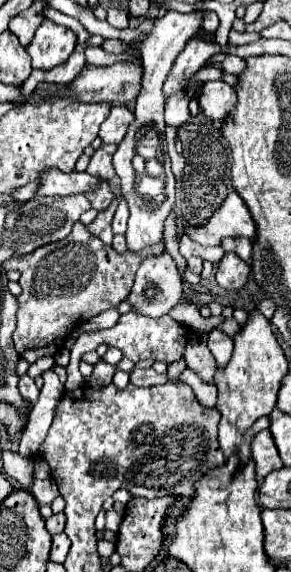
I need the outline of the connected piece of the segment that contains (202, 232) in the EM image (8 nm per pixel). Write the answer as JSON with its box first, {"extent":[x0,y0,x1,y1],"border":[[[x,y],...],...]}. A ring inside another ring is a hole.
{"extent":[185,192,253,246],"border":[[[229,192],[225,202],[205,224],[185,226],[185,234],[205,246],[217,246],[221,244],[221,238],[227,236],[245,236],[253,240],[253,218],[249,218],[245,202],[235,192]]]}

